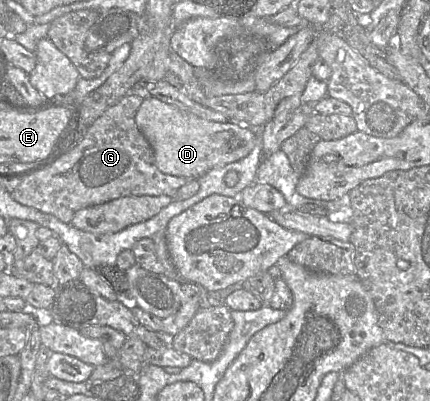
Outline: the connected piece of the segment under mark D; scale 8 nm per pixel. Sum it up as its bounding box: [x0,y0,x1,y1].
[135,96,256,179]

